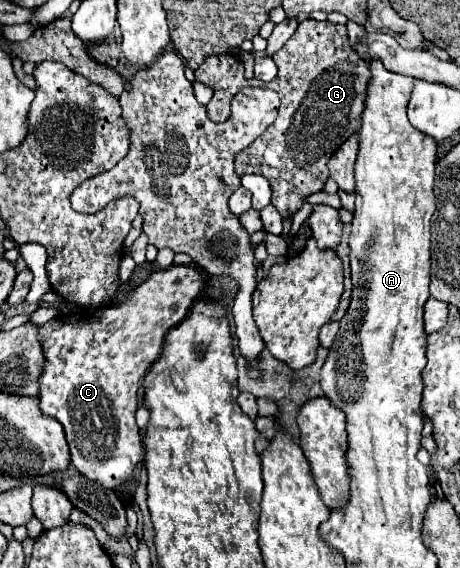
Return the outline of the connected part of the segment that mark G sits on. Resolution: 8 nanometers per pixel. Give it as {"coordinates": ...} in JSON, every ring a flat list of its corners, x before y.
{"coordinates":[[304,20,298,24,298,32,274,54,274,62,278,66,278,76,268,84,270,90,280,96,280,114,274,124,266,128,266,132,254,140,248,148,244,148,236,156,236,174,260,174,272,186,272,204,280,214,296,212,302,206,302,198,324,188,328,180,328,160,330,156,348,140,348,136,356,134,362,120,366,84,370,80,368,64,360,60,360,56,352,50,346,36,346,26,318,20]]}

